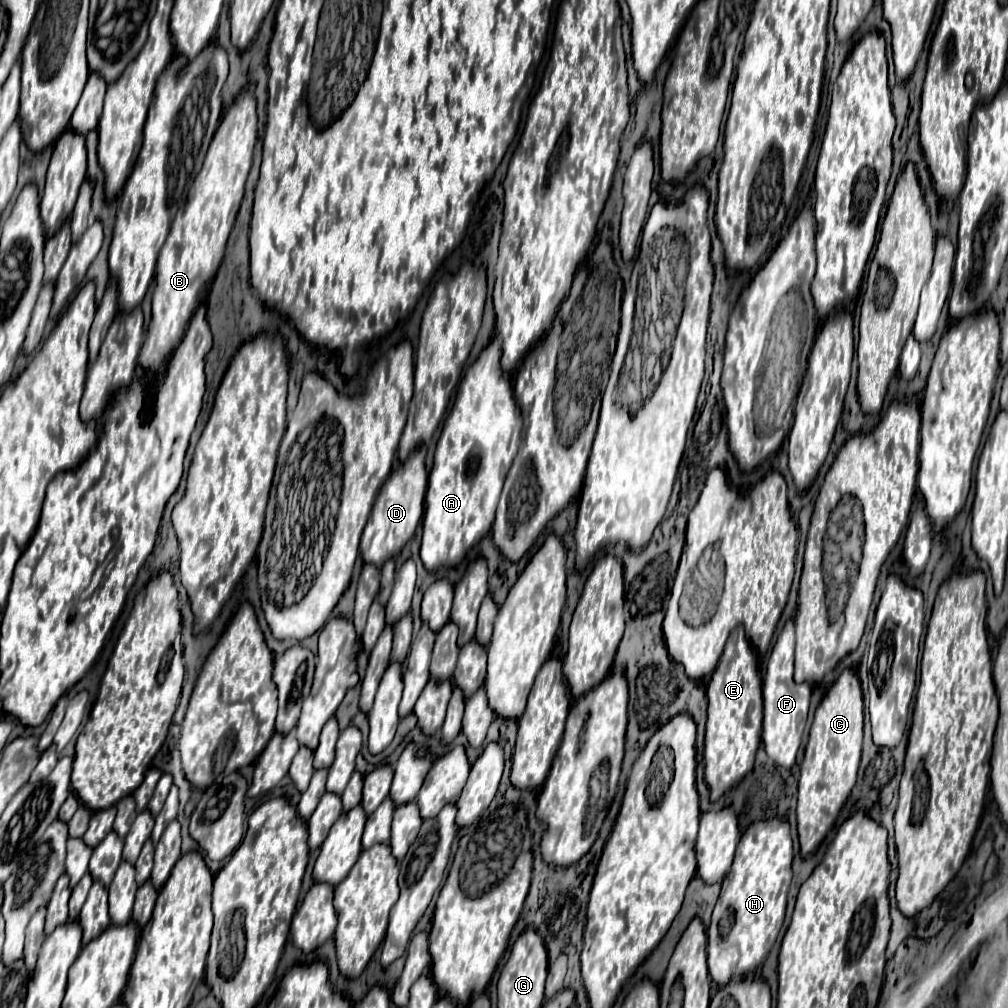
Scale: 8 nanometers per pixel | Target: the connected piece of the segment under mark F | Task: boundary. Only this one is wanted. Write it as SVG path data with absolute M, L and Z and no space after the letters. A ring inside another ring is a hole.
M789 620L773 646L767 664L767 674L763 678L763 708L765 708L763 746L767 756L783 768L791 768L795 764L807 722L809 698L811 698L811 684L797 684L793 680L793 652L795 652L795 626L793 620Z

